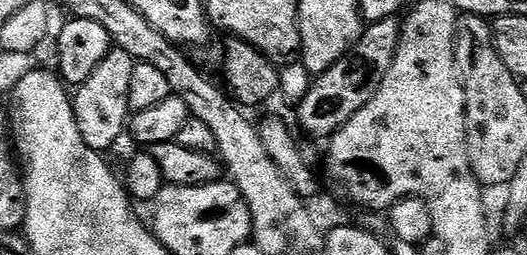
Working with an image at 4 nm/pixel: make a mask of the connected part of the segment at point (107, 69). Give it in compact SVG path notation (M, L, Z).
M112 49L99 65L89 73L89 77L81 86L74 88L73 102L75 104L75 120L81 133L81 141L89 145L89 149L100 153L107 150L118 141L129 127L129 80L133 77L136 59L129 53Z

